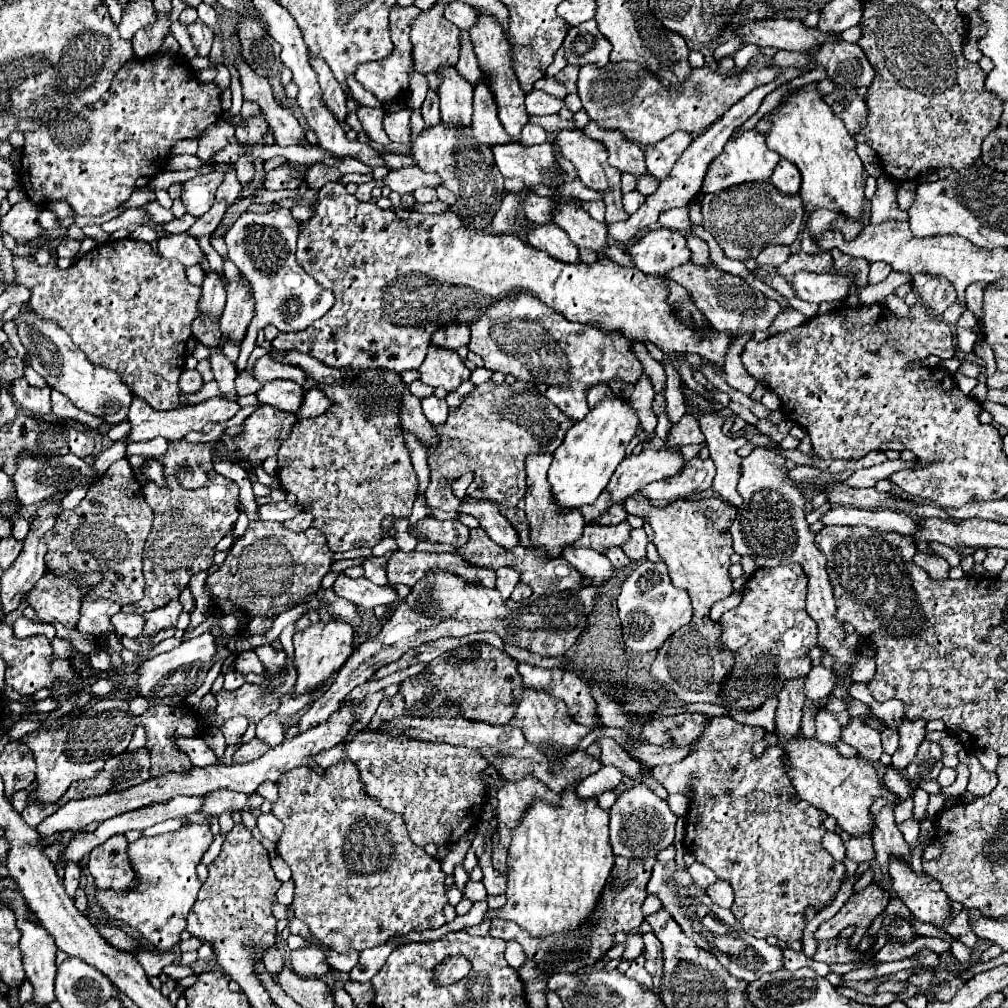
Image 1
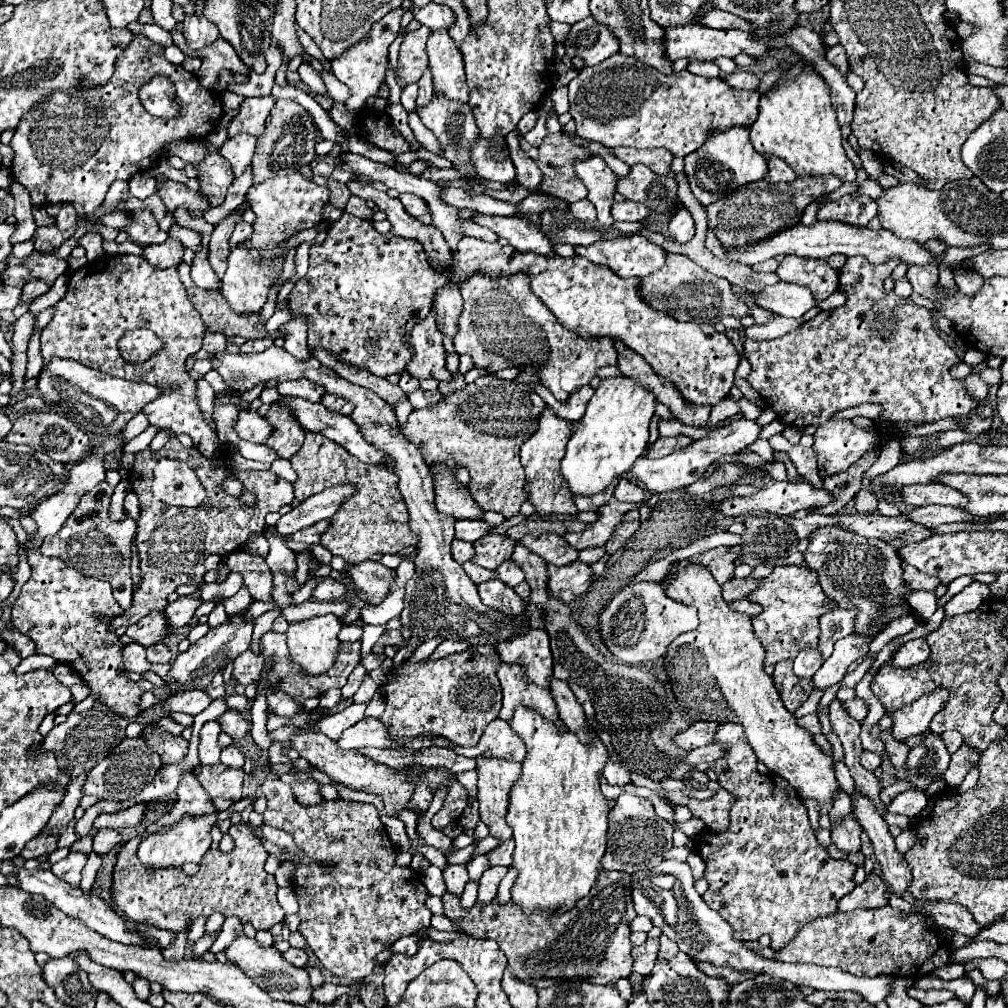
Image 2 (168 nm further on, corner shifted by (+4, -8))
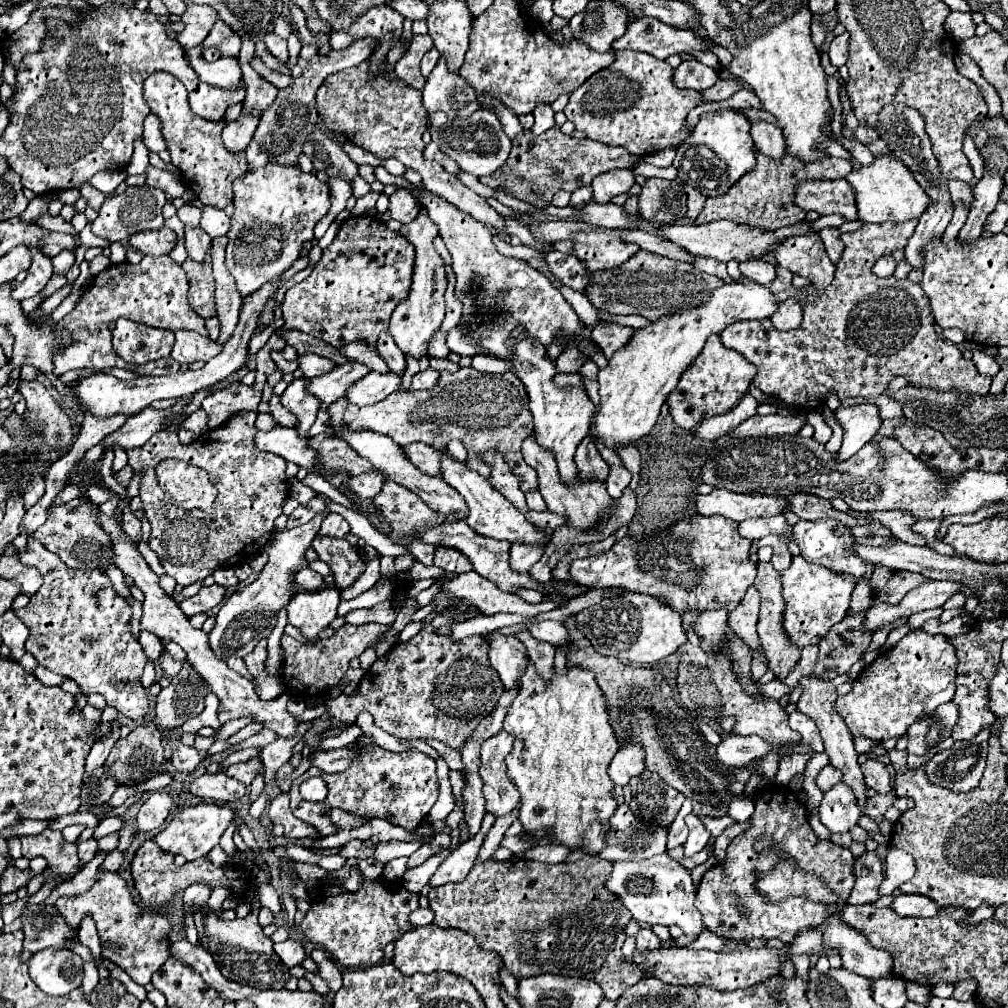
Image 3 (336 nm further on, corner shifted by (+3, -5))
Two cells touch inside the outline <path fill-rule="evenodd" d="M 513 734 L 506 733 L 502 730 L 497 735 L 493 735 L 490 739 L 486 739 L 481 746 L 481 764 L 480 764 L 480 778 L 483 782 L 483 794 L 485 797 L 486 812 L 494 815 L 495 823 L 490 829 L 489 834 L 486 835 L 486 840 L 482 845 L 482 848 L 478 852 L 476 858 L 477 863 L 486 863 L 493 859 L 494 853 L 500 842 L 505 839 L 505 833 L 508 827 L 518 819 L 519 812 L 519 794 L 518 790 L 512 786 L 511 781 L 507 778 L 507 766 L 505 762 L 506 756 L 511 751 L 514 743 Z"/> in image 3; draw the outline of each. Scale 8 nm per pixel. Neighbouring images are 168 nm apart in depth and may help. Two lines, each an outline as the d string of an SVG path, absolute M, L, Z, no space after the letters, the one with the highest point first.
M502 730L481 746L480 778L483 782L486 812L494 818L505 818L519 806L518 790L507 778L506 756L514 743L513 734Z
M516 806L516 810L513 814L508 814L505 818L495 818L495 823L490 829L489 834L486 835L486 840L482 845L482 848L478 852L476 858L477 863L486 863L493 859L494 853L498 847L500 847L500 842L505 839L505 833L508 827L518 819L519 806Z

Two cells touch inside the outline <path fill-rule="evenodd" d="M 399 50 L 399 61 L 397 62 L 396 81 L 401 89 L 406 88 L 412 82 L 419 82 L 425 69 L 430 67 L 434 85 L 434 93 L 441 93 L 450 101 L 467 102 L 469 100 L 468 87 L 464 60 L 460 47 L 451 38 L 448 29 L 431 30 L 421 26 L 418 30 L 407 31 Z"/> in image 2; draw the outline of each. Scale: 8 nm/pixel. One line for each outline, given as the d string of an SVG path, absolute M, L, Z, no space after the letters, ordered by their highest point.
M421 26L418 30L407 31L399 50L397 62L396 81L401 89L412 82L419 82L425 69L428 67L428 54L426 42L431 34L431 29Z
M448 29L432 30L426 50L434 93L441 93L450 101L467 102L469 94L463 56Z

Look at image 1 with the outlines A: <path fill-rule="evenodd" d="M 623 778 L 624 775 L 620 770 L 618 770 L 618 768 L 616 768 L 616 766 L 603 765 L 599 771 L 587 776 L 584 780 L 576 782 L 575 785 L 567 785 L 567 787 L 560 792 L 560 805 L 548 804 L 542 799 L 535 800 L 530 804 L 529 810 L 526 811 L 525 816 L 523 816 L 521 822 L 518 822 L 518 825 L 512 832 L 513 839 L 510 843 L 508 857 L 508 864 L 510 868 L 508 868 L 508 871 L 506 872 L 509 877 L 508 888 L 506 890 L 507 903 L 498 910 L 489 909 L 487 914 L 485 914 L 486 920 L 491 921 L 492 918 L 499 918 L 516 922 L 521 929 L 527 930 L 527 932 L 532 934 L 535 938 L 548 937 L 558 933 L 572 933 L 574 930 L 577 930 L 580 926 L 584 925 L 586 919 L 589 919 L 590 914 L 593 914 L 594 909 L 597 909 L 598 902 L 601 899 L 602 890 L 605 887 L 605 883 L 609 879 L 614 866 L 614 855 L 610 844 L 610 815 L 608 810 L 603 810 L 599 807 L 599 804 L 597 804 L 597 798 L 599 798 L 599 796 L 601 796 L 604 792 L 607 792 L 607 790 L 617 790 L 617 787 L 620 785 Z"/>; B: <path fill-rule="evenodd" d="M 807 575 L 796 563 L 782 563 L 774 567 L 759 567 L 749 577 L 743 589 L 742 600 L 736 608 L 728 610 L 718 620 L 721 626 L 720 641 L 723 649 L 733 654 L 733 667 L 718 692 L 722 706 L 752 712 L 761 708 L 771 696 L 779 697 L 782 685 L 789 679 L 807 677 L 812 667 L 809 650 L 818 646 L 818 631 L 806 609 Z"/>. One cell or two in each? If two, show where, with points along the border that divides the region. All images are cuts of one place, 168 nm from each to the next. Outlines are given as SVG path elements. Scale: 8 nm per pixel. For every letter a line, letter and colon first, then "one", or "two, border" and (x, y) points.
A: two, border (574, 785), (574, 793), (581, 799), (596, 799)
B: one

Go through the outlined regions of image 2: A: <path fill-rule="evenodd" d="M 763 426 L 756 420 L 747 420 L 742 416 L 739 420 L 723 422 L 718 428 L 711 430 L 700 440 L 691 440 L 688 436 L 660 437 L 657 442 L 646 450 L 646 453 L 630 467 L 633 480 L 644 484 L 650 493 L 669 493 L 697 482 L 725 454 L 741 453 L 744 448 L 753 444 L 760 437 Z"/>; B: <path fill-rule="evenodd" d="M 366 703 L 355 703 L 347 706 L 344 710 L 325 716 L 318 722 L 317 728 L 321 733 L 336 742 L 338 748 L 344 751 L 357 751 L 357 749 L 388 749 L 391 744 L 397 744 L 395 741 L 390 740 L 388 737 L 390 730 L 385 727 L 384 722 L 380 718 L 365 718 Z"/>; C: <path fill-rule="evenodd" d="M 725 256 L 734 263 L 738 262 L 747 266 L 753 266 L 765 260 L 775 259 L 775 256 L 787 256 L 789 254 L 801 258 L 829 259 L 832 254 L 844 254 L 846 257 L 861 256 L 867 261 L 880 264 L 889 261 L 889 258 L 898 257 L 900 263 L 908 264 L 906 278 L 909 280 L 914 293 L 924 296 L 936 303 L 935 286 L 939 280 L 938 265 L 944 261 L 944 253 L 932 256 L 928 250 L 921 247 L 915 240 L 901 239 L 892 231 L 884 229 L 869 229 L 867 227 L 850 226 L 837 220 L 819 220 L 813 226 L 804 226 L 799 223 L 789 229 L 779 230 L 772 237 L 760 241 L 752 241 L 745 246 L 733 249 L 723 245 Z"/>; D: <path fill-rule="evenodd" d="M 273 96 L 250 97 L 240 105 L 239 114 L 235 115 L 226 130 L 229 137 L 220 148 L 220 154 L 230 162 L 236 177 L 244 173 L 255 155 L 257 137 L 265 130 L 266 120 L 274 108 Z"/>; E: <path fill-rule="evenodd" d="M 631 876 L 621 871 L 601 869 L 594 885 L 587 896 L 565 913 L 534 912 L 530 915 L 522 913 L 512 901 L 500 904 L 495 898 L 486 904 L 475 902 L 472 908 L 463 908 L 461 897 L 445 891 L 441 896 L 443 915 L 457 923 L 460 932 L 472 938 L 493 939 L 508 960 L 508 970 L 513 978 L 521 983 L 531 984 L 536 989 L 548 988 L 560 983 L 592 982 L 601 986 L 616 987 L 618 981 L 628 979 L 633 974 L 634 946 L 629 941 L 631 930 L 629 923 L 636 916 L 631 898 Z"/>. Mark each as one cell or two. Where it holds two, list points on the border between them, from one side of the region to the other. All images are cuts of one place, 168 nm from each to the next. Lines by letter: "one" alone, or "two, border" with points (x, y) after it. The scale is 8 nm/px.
A: two, border (694, 441), (662, 457), (650, 458), (643, 455)
B: two, border (364, 717), (348, 727), (336, 741)
C: two, border (938, 264), (932, 259), (923, 264), (908, 266)
D: two, border (229, 137), (241, 132), (250, 133), (256, 137)
E: one

